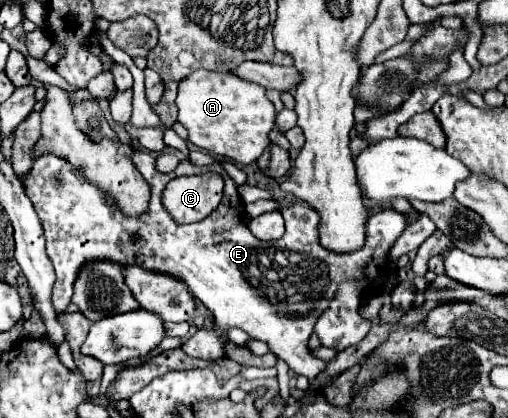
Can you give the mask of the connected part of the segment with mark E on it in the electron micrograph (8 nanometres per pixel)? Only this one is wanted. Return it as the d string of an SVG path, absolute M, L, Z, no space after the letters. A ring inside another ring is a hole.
M147 151L133 153L133 163L151 185L149 211L141 217L123 217L103 191L95 189L77 169L53 154L37 159L31 173L25 177L25 193L41 219L47 255L57 273L53 285L55 311L59 315L65 313L73 295L73 281L83 263L97 259L111 259L119 265L139 263L145 269L169 273L185 281L195 299L203 301L203 305L213 311L213 317L217 319L213 331L221 341L227 341L229 329L243 329L253 339L265 341L297 375L305 375L313 381L325 369L325 361L315 359L307 349L313 323L335 299L343 281L365 281L365 299L371 293L377 293L391 271L389 251L407 227L407 215L393 207L385 207L375 215L369 215L365 223L365 245L361 249L331 253L319 245L319 213L305 205L284 206L281 213L287 231L279 241L263 243L255 239L243 223L245 207L237 193L237 185L219 163L197 167L189 161L181 161L173 173L161 173L155 167L155 155ZM211 171L225 179L225 195L219 207L203 221L191 225L175 223L163 209L163 189L167 183L181 175L203 175ZM137 233L139 243L133 243L131 237Z

